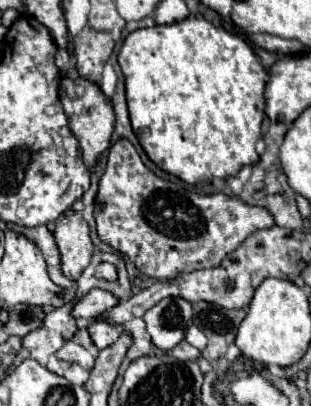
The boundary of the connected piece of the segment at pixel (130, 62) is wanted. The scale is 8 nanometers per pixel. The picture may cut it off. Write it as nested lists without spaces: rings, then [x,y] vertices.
[[[188,16],[174,24],[156,24],[128,34],[118,52],[118,64],[124,74],[134,134],[148,158],[162,170],[188,184],[200,184],[232,176],[240,166],[258,160],[254,144],[260,138],[260,124],[266,108],[266,70],[240,36],[226,32],[222,26],[214,26],[204,18]]]

